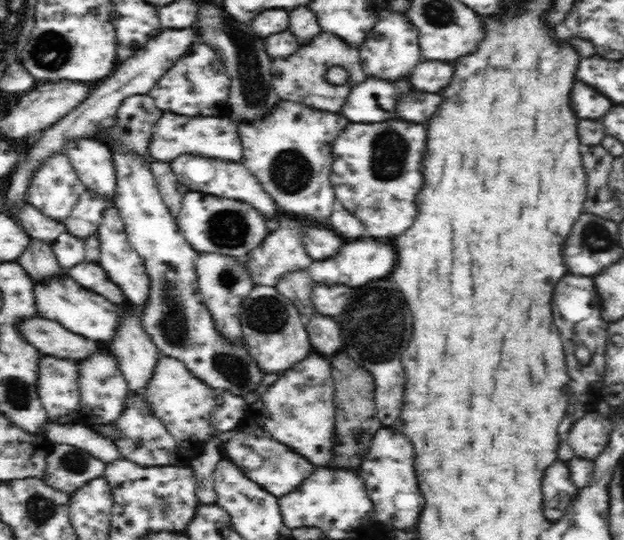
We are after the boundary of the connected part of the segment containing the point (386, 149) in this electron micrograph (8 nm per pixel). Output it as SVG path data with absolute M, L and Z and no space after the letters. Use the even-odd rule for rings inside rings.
M389 120L377 123L350 123L332 144L332 170L329 181L339 207L354 214L365 226L367 236L395 240L417 216L415 196L423 186L421 162L427 148L427 130L421 123Z

